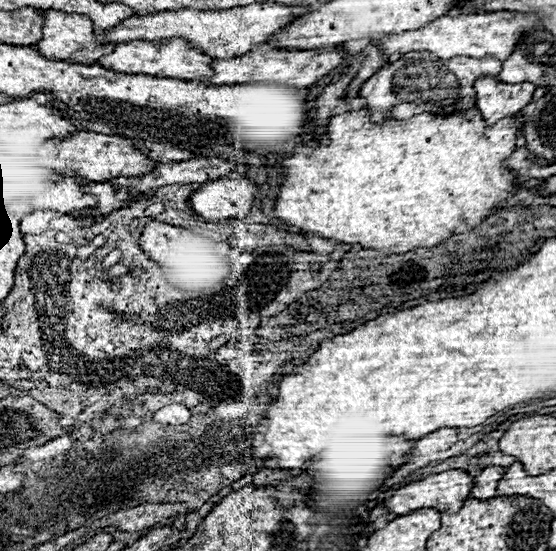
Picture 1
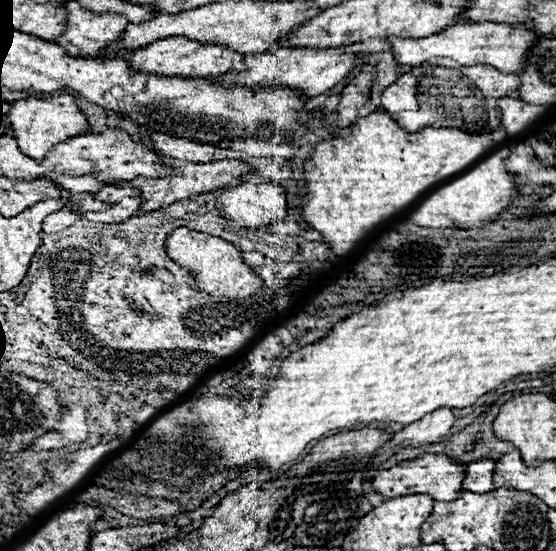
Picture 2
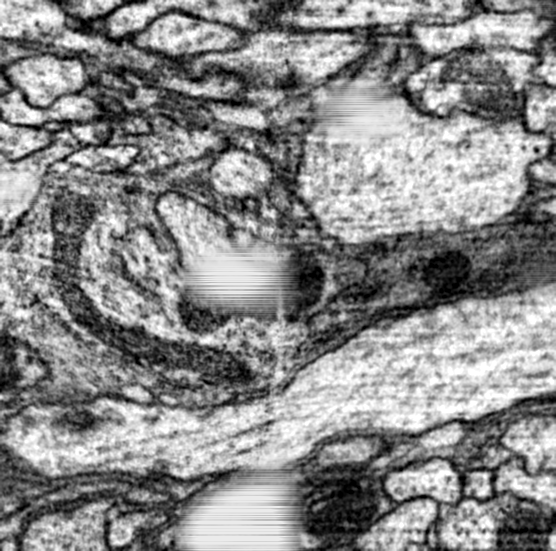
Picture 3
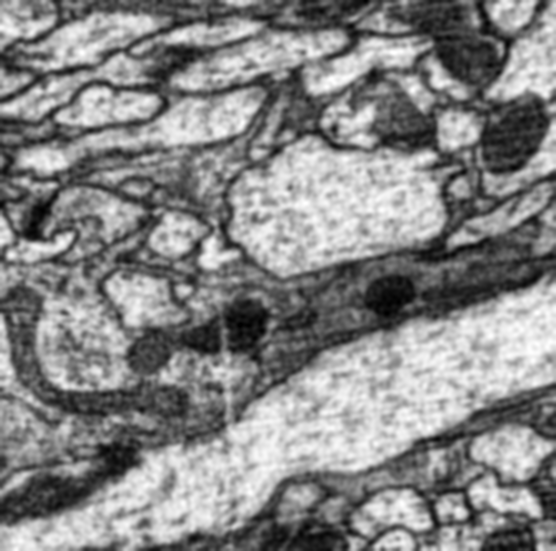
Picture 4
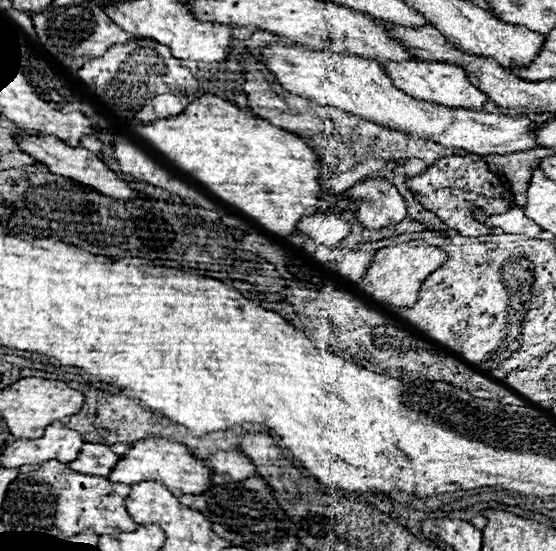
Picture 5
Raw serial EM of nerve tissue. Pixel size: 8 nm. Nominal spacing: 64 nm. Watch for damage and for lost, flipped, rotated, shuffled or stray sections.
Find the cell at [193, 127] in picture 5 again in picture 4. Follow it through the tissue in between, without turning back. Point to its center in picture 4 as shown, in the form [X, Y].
[313, 207]

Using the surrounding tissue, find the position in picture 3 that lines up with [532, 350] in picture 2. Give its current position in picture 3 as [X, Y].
[552, 378]

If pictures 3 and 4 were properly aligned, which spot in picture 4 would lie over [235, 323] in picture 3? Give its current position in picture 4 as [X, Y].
[179, 357]

